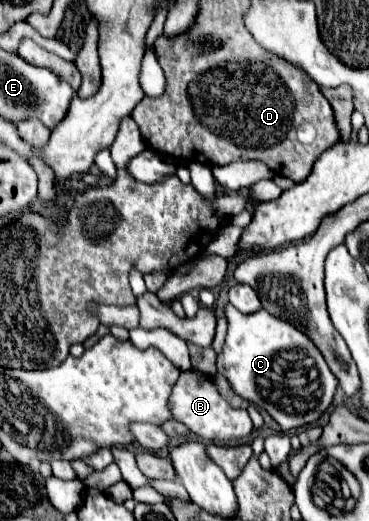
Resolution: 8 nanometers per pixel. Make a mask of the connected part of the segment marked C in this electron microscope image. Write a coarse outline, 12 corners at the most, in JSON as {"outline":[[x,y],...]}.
{"outline":[[265,308],[225,310],[217,372],[283,432],[337,380],[309,336]]}

